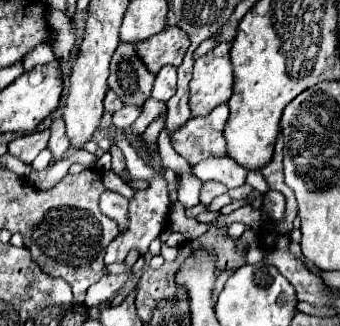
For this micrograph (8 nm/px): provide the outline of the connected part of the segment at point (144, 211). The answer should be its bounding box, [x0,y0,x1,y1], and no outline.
[98,136,172,264]

